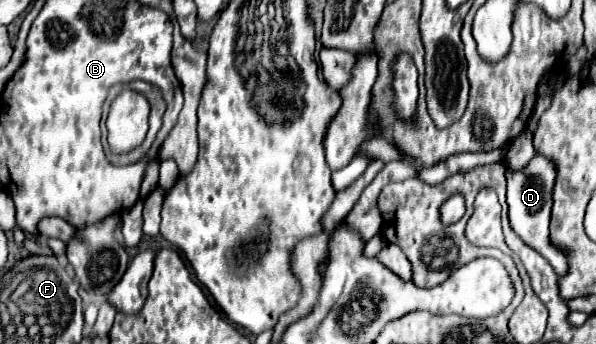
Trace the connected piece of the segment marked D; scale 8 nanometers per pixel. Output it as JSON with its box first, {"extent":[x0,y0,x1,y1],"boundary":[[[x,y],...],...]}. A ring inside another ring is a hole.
{"extent":[506,154,568,276],"boundary":[[[536,154],[536,158],[528,164],[528,168],[524,172],[510,172],[510,170],[506,170],[508,206],[510,206],[508,216],[510,216],[510,224],[512,224],[514,232],[524,242],[528,242],[532,248],[540,250],[540,254],[544,254],[544,258],[548,258],[548,262],[554,266],[554,270],[556,270],[558,276],[566,276],[566,272],[568,272],[566,256],[560,254],[554,246],[550,246],[550,232],[548,232],[554,180],[556,180],[556,168],[542,154]]]}

